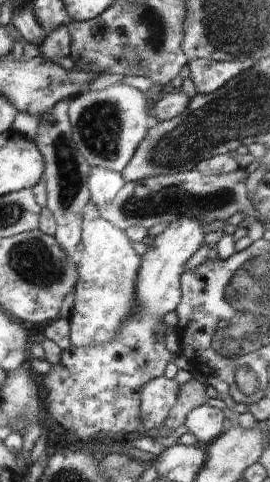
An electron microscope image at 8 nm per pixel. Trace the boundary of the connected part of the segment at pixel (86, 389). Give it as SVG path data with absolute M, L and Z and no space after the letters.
M183 216L177 221L171 222L165 231L154 237L154 242L140 256L141 263L136 281L134 312L122 323L122 328L118 329L114 340L103 345L87 346L86 348L72 346L61 354L61 359L52 365L47 373L36 374L45 413L56 423L59 430L63 428L69 434L75 434L75 437L81 442L87 442L97 437L99 433L103 433L103 437L107 435L117 444L124 443L129 433L137 433L138 435L146 433L141 423L140 391L148 381L164 375L165 367L173 357L164 343L167 325L163 317L166 313L175 311L180 302L182 294L180 277L185 263L203 243L203 238L206 235L202 229L203 222L197 218Z

